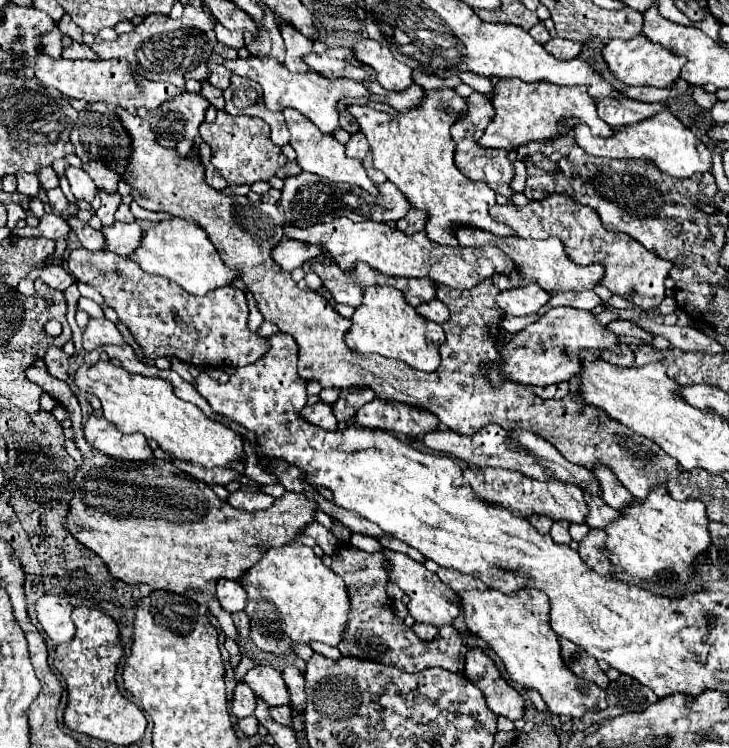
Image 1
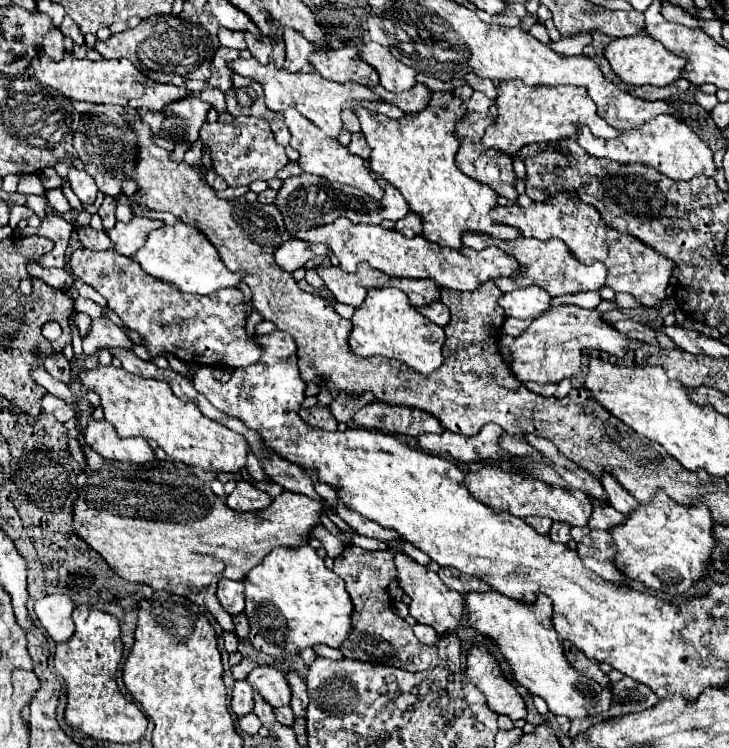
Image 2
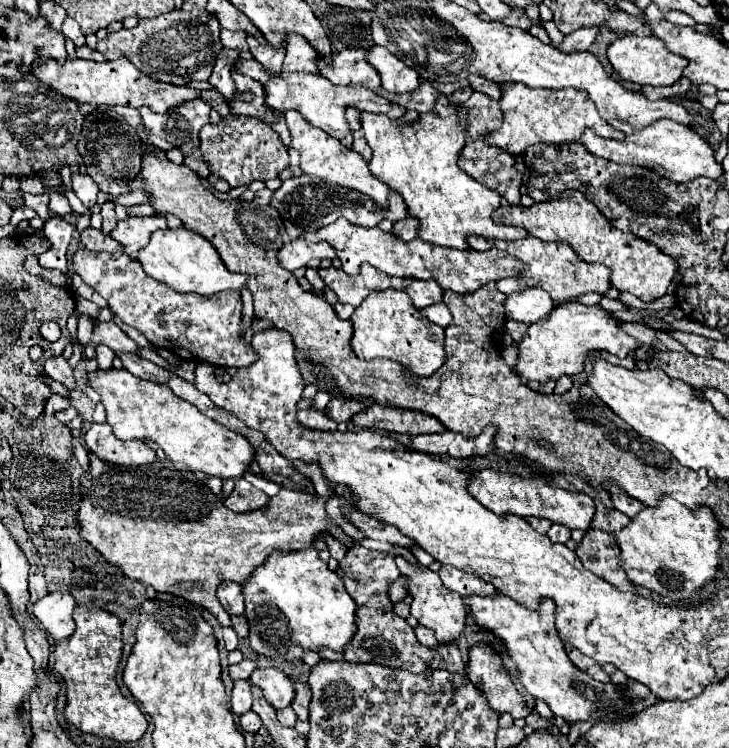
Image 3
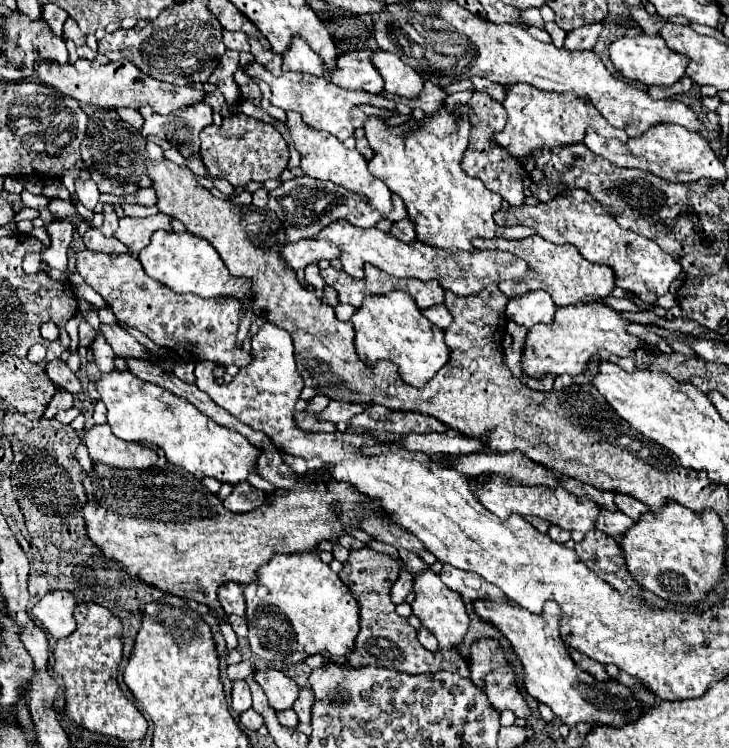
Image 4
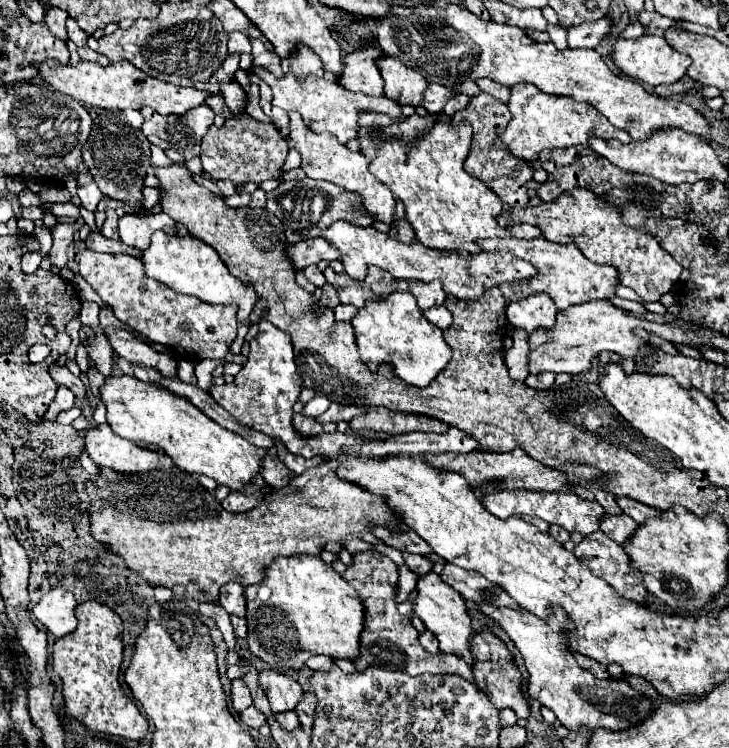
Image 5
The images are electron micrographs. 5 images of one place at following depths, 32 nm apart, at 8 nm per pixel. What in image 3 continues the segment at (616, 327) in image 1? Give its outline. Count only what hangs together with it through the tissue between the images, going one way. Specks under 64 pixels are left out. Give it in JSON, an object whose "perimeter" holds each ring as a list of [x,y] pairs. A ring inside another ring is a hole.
{"perimeter":[[[622,322],[622,329],[628,330],[630,336],[638,338],[638,341],[642,344],[652,345],[652,338],[656,336],[656,331],[647,327],[642,323],[637,322]]]}

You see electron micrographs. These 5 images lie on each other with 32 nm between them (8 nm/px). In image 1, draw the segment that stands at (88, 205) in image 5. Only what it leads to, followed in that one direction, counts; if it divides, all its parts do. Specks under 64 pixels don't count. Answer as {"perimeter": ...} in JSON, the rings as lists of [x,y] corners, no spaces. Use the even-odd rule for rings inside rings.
{"perimeter":[[[68,166],[66,168],[66,178],[72,186],[72,192],[78,200],[86,200],[86,202],[92,202],[94,196],[98,194],[98,188],[94,184],[94,180],[82,170],[82,168],[72,168]]]}

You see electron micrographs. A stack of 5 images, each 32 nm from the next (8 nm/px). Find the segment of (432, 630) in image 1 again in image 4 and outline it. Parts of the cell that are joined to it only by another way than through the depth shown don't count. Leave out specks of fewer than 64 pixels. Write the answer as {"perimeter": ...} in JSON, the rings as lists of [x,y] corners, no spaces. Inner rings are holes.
{"perimeter":[[[422,628],[422,630],[418,630],[418,640],[420,640],[420,644],[424,646],[424,648],[428,648],[428,650],[438,650],[438,640],[434,638],[434,634],[430,632],[430,630],[426,630],[426,628]]]}

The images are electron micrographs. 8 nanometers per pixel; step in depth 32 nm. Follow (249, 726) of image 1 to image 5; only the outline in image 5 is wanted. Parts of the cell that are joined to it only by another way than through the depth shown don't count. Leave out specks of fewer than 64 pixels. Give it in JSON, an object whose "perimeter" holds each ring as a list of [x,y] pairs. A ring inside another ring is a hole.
{"perimeter":[[[250,706],[240,714],[240,720],[250,728],[260,728],[266,722],[266,716],[260,710],[256,710],[256,706]]]}

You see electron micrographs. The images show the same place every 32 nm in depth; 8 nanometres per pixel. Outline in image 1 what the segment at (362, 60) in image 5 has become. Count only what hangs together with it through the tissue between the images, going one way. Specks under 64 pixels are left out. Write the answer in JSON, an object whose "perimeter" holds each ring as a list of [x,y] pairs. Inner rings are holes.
{"perimeter":[[[328,48],[322,54],[308,54],[304,62],[328,78],[350,78],[356,82],[374,82],[376,72],[366,64],[360,64],[356,56],[352,56],[352,48]]]}

